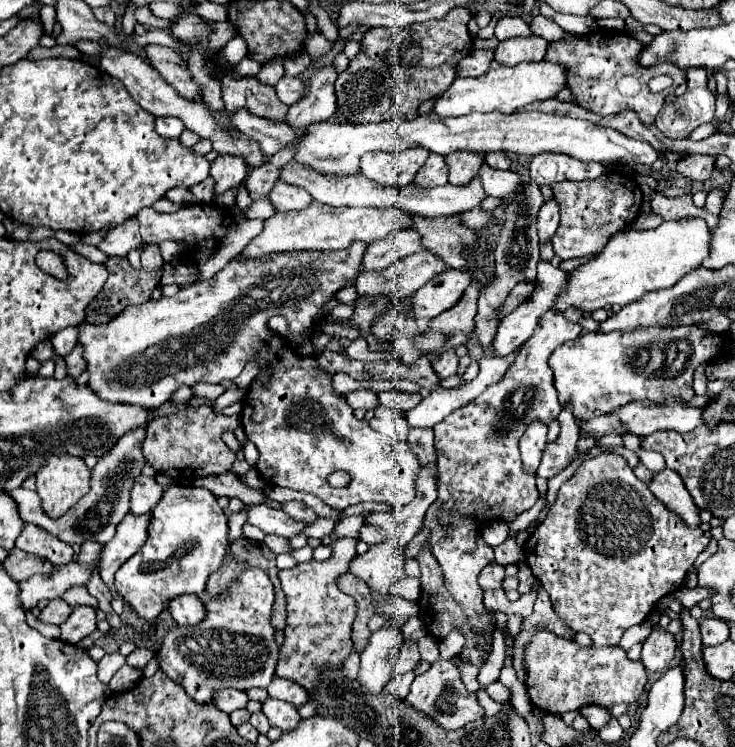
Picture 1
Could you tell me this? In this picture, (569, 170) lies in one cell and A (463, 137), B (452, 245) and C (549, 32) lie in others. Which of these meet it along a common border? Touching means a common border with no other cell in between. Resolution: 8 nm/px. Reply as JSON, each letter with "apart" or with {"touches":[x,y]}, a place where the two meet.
{"A":{"touches":[569,155]},"B":"apart","C":"apart"}

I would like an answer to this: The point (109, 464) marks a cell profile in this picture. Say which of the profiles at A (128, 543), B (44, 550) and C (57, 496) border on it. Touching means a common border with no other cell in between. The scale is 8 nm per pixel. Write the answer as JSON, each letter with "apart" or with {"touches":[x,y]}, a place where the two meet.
{"A":{"touches":[116,527]},"B":{"touches":[49,532]},"C":{"touches":[67,510]}}

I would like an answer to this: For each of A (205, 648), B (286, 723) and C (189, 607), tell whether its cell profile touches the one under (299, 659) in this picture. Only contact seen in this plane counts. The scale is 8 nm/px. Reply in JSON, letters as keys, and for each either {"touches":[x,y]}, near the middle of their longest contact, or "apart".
{"A":{"touches":[277,661]},"B":"apart","C":"apart"}

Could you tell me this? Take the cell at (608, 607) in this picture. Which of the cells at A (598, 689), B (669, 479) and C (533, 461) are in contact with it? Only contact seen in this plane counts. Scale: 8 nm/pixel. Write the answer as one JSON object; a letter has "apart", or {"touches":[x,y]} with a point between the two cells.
{"A":{"touches":[604,646]},"B":{"touches":[670,508]},"C":"apart"}

